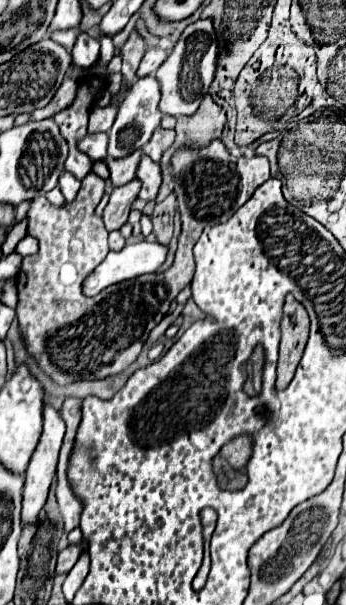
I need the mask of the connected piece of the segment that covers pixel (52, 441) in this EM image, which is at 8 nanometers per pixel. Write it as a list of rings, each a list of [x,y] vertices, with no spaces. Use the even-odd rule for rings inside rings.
[[[45,406],[45,410],[43,410],[43,434],[41,434],[41,440],[39,440],[39,448],[33,452],[31,464],[29,464],[29,468],[25,472],[23,502],[21,502],[21,524],[23,526],[33,526],[33,524],[39,522],[39,512],[45,506],[47,492],[49,492],[49,488],[53,484],[53,478],[55,478],[57,456],[59,456],[59,450],[61,450],[63,436],[65,436],[65,422],[63,422],[63,418],[59,416],[59,412],[55,408]]]

